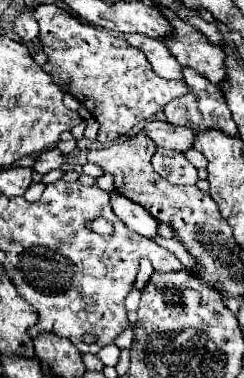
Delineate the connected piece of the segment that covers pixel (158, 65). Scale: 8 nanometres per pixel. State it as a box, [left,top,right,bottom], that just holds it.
[122,35,182,81]

